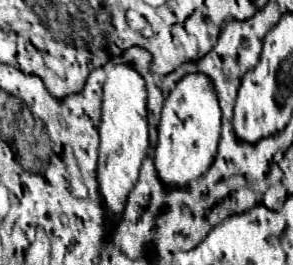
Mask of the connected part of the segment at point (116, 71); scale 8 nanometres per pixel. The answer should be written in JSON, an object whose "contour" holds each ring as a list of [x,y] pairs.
{"contour":[[[107,62],[103,66],[107,72],[103,84],[103,106],[101,106],[101,122],[99,122],[99,192],[105,200],[109,214],[121,214],[127,194],[135,186],[139,178],[139,168],[149,148],[149,124],[147,124],[147,88],[143,76],[135,70],[133,64],[113,64]]]}

